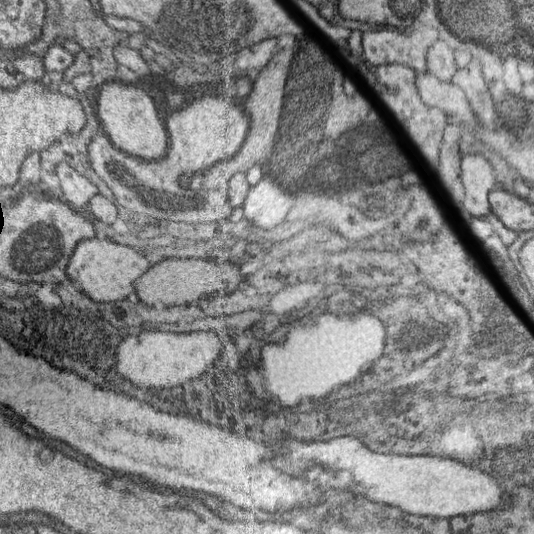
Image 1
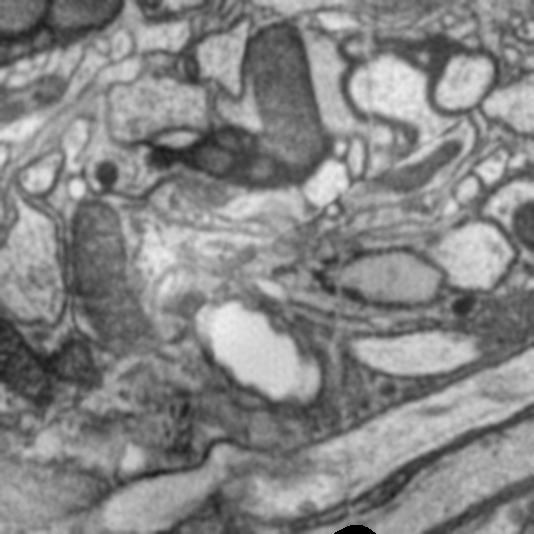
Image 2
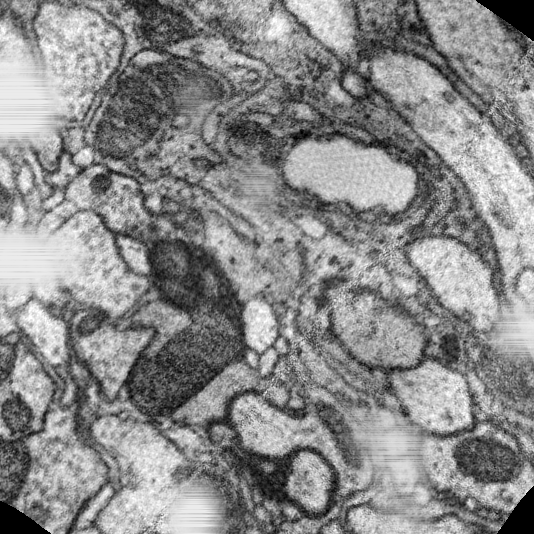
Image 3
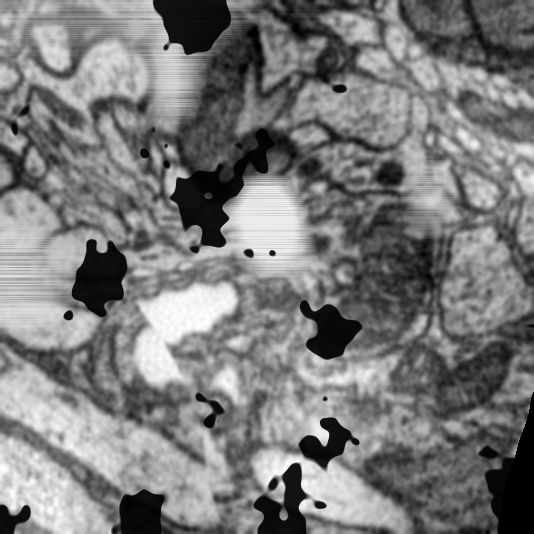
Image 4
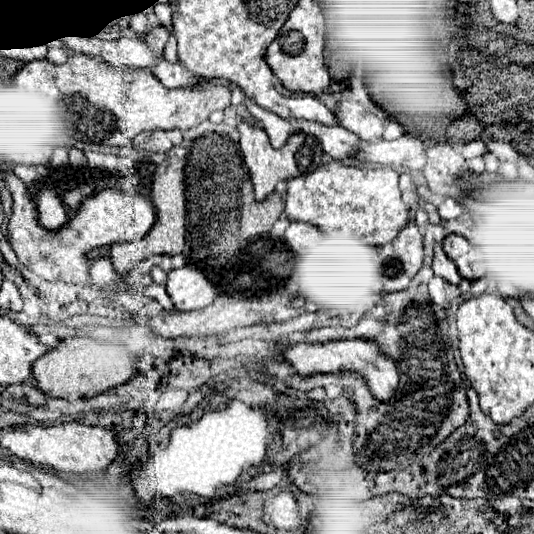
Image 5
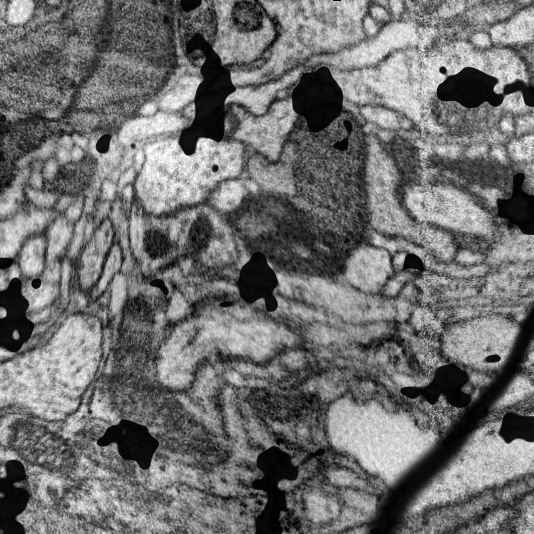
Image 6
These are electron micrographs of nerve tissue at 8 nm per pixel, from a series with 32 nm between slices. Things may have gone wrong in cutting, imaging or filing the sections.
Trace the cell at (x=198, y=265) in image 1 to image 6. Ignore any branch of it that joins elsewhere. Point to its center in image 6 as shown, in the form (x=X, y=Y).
(x=492, y=342)

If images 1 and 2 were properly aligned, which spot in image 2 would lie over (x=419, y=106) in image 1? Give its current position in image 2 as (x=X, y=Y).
(x=136, y=84)

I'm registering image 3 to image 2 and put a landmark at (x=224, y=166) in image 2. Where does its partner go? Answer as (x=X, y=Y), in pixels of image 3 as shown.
(x=182, y=260)

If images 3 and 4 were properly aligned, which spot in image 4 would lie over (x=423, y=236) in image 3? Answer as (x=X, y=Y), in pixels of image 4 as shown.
(x=102, y=333)

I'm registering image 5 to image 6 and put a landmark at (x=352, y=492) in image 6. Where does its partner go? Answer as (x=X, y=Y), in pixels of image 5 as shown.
(x=252, y=498)

